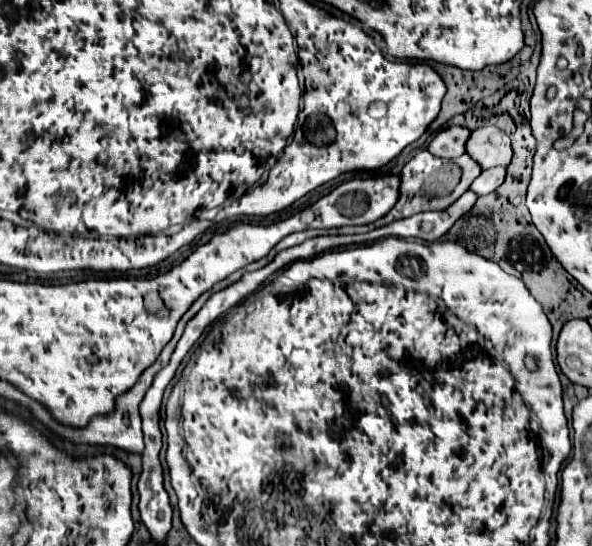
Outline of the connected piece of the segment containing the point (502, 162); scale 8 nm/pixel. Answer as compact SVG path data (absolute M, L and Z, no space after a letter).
M496 126L476 128L466 142L466 152L482 164L482 170L494 166L508 166L512 160L510 136Z

